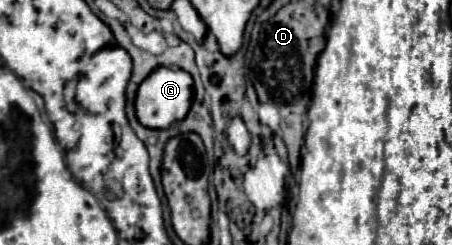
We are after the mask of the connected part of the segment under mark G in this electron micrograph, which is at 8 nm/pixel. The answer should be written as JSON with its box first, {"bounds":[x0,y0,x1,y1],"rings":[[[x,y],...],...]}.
{"bounds":[136,68,192,128],"rings":[[[156,68],[136,92],[136,116],[146,128],[168,128],[174,120],[182,120],[192,104],[192,76],[180,68]]]}

